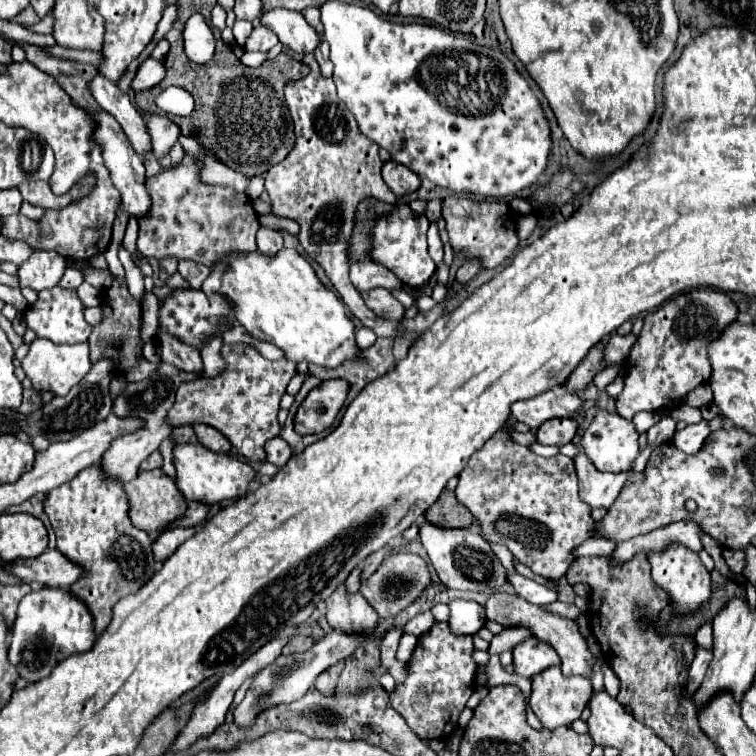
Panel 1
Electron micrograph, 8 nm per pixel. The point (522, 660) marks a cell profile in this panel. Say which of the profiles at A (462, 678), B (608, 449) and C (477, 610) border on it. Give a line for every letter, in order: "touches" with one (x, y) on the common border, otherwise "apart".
A: apart
B: apart
C: apart

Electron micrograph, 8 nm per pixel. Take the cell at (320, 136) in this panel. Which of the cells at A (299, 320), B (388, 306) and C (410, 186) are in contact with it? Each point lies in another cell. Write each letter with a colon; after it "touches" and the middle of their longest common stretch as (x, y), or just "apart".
A: touches (341, 299)
B: touches (375, 313)
C: touches (386, 183)

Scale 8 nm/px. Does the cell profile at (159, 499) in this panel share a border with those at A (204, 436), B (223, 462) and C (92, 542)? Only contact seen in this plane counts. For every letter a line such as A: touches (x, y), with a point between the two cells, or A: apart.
A: apart
B: touches (180, 490)
C: touches (129, 509)

